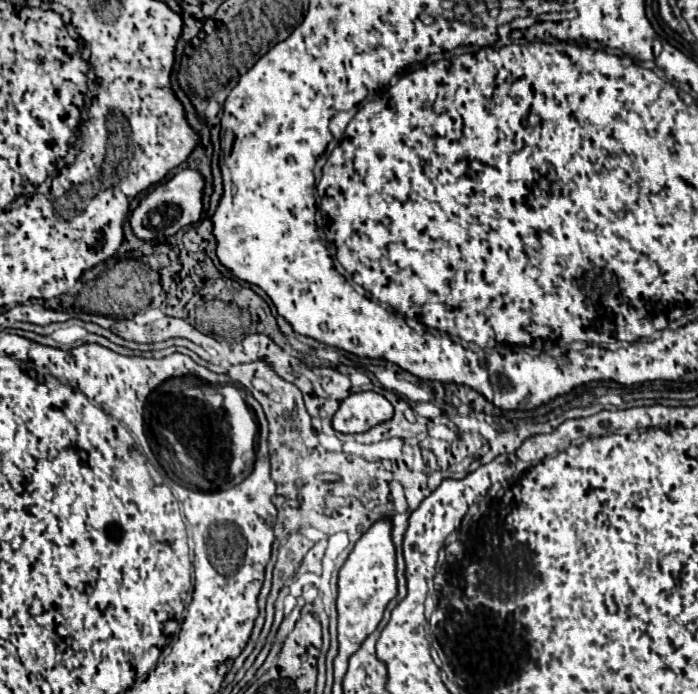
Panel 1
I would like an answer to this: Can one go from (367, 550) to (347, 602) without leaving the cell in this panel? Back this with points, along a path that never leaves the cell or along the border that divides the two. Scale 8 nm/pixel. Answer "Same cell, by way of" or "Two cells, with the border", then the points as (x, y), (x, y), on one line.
Same cell, by way of (362, 576)

